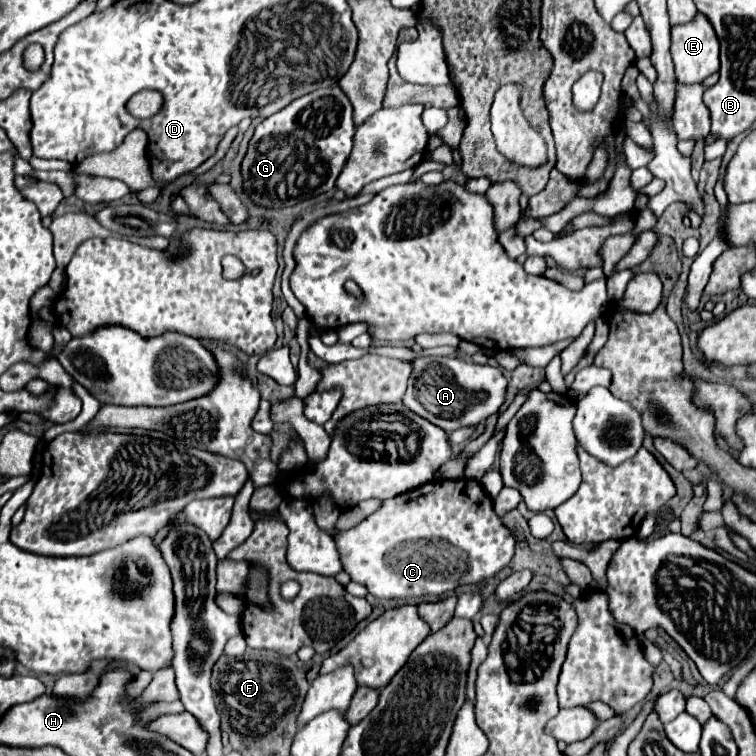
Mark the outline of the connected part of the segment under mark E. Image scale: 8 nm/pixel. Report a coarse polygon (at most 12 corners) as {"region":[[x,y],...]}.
{"region":[[704,14],[672,28],[680,84],[718,72],[718,38]]}

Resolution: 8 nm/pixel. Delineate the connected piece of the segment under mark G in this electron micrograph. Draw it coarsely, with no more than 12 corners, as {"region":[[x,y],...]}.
{"region":[[338,84],[256,126],[242,162],[260,206],[332,190],[356,126]]}

